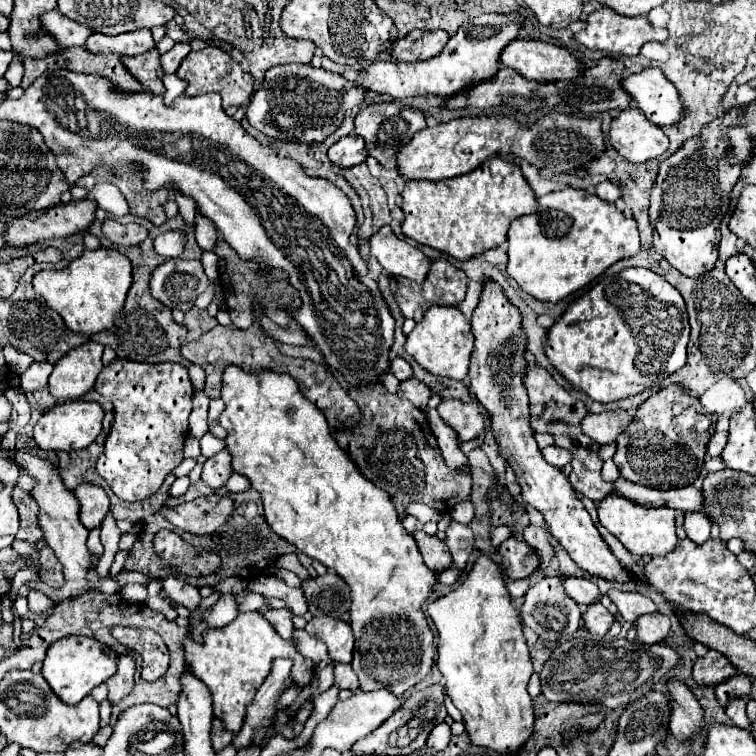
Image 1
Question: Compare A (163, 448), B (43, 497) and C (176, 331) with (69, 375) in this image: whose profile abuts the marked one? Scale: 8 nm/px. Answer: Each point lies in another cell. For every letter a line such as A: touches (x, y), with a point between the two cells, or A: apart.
A: touches (97, 376)
B: apart
C: touches (96, 342)

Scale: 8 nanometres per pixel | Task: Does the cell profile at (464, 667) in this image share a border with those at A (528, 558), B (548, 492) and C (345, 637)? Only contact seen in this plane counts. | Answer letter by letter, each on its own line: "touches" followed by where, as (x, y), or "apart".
A: touches (504, 573)
B: apart
C: apart

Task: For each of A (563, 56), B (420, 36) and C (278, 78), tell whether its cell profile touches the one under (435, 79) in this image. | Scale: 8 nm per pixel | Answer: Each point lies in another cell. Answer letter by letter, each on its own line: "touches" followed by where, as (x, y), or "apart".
A: touches (503, 49)
B: touches (426, 58)
C: touches (362, 86)

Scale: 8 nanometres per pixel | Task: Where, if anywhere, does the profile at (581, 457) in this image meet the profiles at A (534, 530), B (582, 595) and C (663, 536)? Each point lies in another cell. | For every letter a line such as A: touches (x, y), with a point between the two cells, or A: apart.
A: apart
B: apart
C: touches (604, 498)

